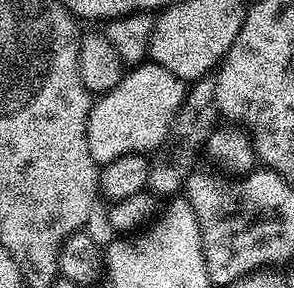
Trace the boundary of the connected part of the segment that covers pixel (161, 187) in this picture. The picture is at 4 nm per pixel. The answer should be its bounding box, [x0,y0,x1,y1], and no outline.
[147,76,219,196]

